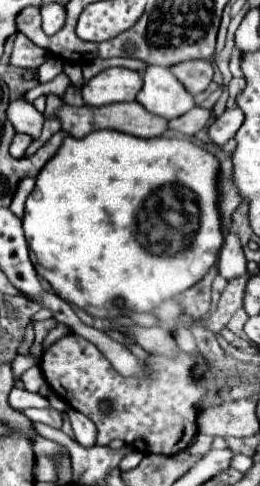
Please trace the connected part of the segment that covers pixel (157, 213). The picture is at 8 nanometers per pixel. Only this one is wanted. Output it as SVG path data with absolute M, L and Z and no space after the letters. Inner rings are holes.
M95 130L85 138L73 138L67 136L61 144L61 148L57 150L57 154L45 164L45 168L39 172L37 176L37 184L35 190L31 192L31 196L27 198L25 204L25 216L23 216L23 230L25 236L29 236L31 242L31 250L37 256L39 266L47 268L47 270L37 270L55 290L57 296L67 298L69 302L81 306L83 310L87 310L93 316L99 318L115 318L115 316L125 316L131 312L151 312L153 308L157 308L157 304L175 298L177 294L185 292L187 288L191 288L193 284L197 284L207 270L215 264L219 248L223 246L223 230L221 230L221 212L219 212L219 174L221 174L221 164L219 160L205 150L203 146L197 146L191 140L179 140L179 138L135 138L131 134L121 134L117 130ZM153 228L165 230L167 238L167 250L163 254L155 254L151 250L147 250L147 242L149 242L149 232ZM115 298L123 298L125 300L125 310L117 310L113 306Z

